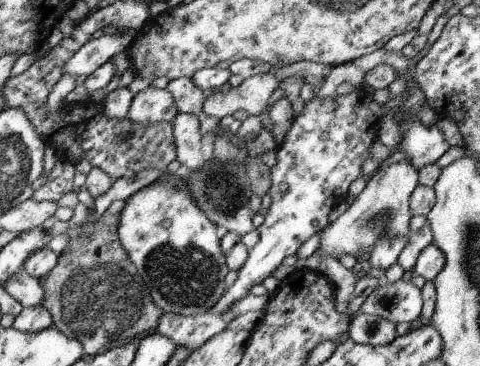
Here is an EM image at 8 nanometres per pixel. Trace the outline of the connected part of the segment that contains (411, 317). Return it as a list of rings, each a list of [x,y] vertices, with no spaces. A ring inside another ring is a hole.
[[[381,281],[380,285],[359,303],[359,313],[375,315],[396,325],[401,322],[415,325],[421,314],[421,290],[410,281]]]

